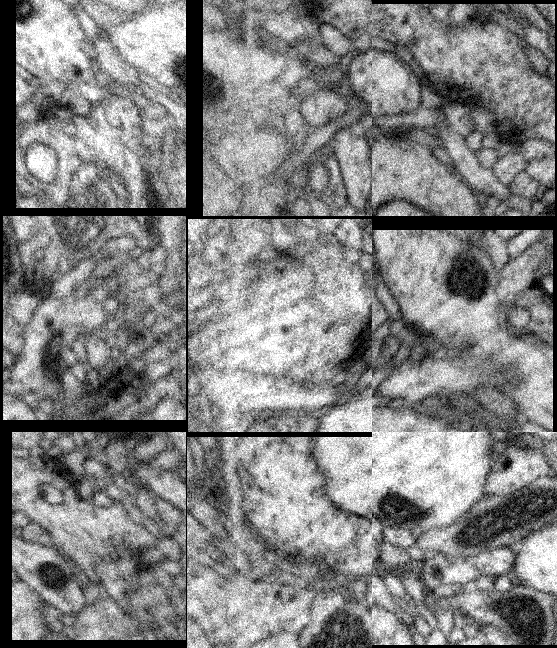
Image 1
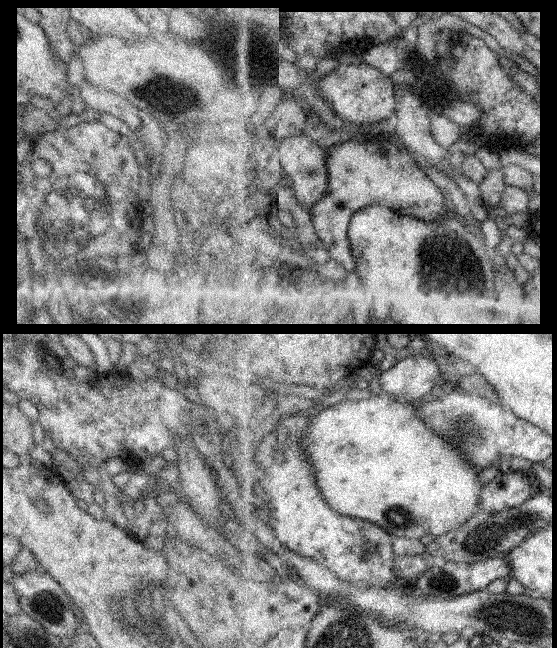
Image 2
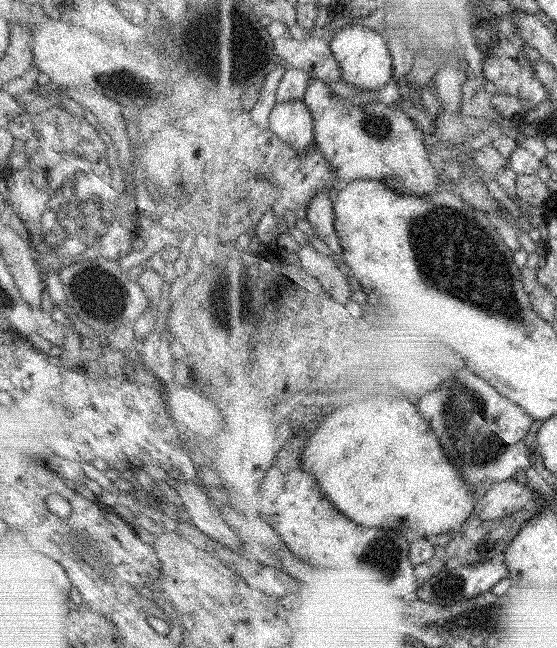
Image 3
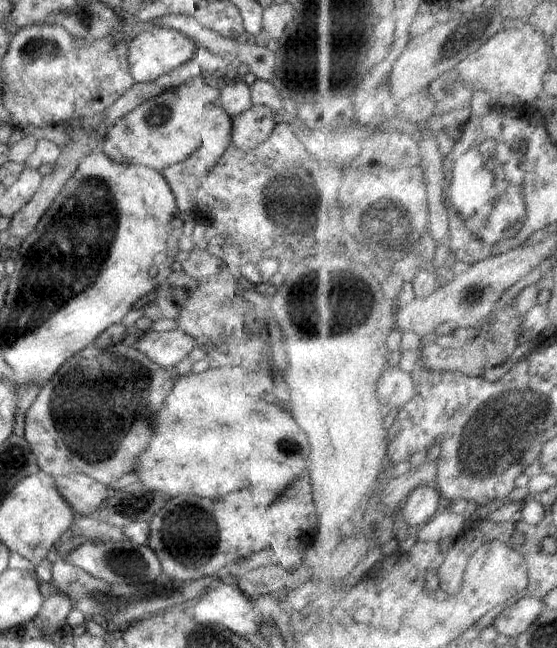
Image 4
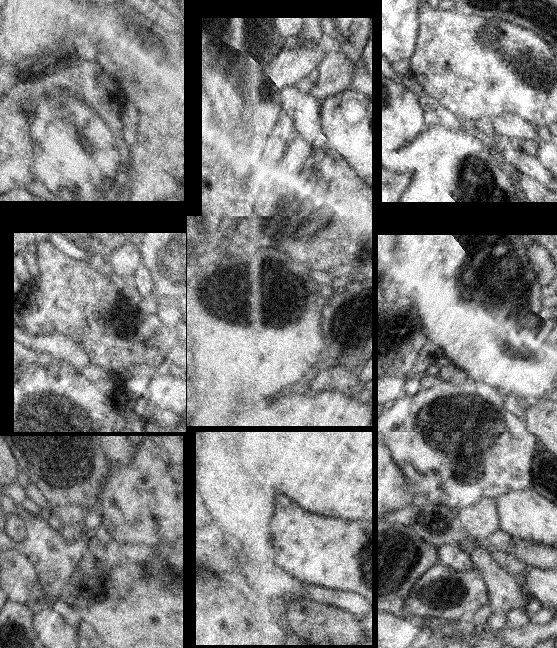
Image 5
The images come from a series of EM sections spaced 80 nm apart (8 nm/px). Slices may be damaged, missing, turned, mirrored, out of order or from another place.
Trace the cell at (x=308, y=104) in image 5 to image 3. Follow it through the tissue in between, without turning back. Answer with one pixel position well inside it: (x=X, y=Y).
(x=292, y=120)

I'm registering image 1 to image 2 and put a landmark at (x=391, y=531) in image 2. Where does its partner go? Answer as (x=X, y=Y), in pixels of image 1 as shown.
(x=387, y=521)

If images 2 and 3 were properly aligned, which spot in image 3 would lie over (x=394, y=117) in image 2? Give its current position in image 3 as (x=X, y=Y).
(x=392, y=89)

